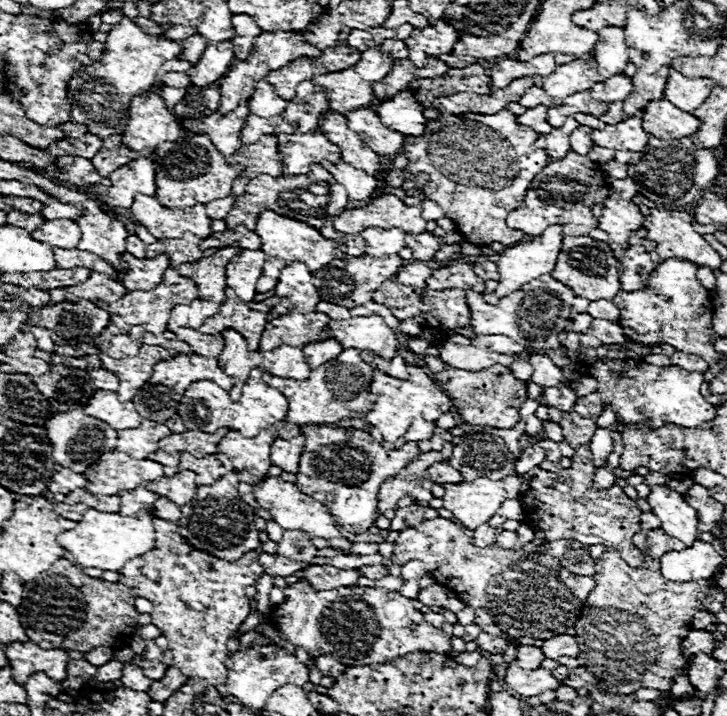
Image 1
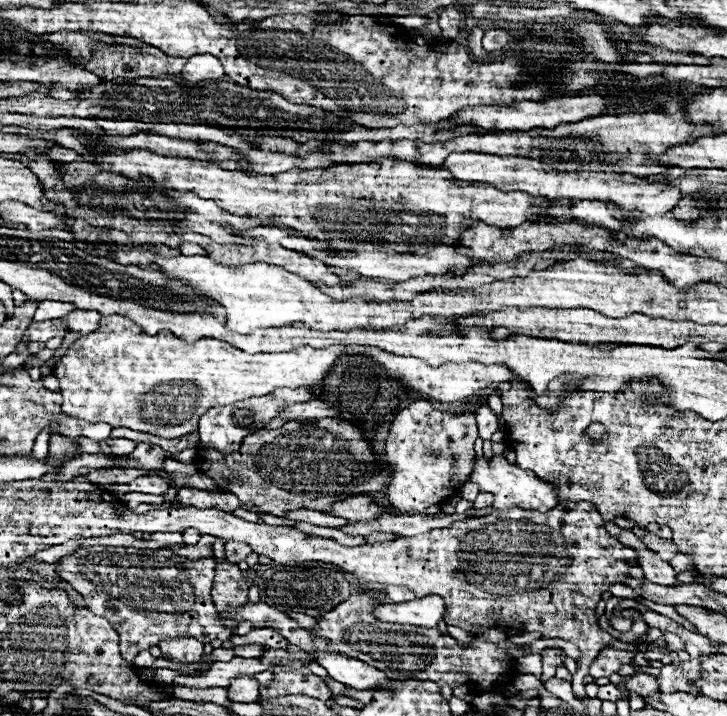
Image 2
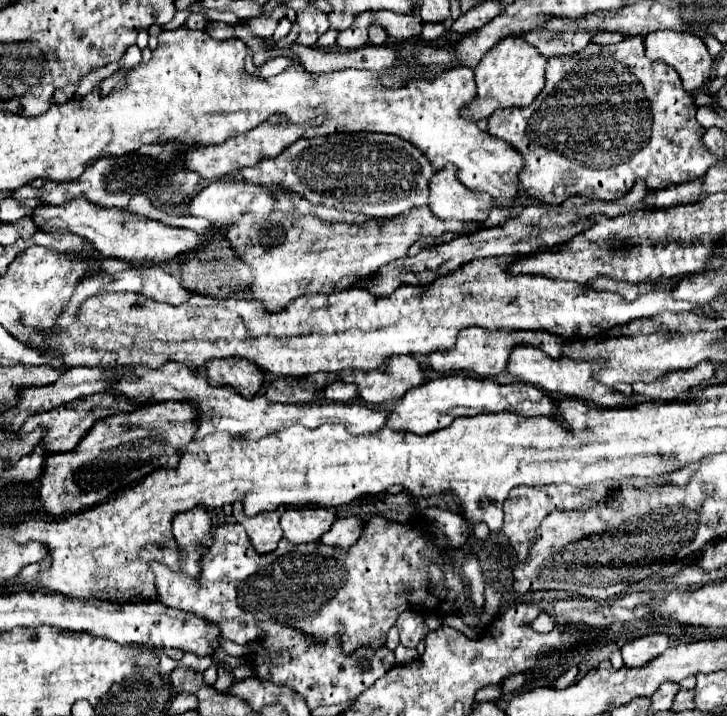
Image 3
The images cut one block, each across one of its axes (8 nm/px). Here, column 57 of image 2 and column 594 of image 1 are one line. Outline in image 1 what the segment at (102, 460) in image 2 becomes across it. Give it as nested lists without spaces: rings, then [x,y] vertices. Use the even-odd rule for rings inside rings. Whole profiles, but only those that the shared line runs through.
[[[602,466],[602,468],[596,468],[594,482],[598,488],[612,488],[616,484],[616,476],[610,466]]]

